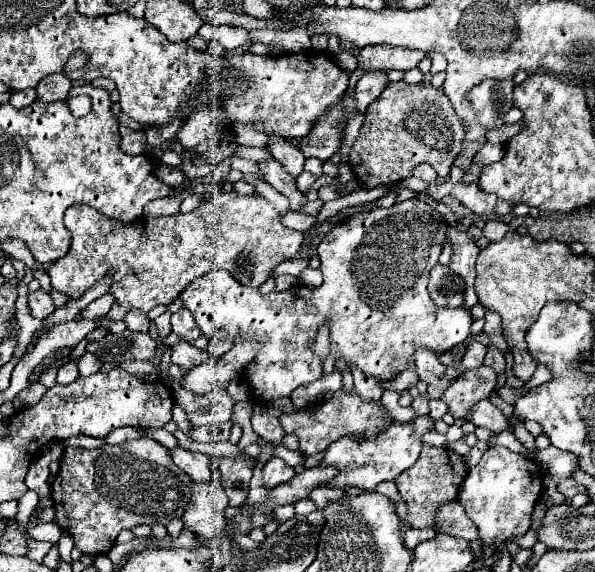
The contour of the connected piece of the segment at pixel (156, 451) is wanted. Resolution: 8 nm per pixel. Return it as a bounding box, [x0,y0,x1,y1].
[52,438,192,554]

